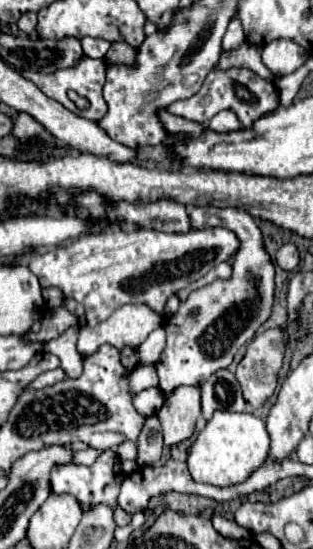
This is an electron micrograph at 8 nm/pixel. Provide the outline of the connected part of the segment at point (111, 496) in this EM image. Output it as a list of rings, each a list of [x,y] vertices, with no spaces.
[[[105,450],[97,458],[97,462],[93,466],[79,466],[79,464],[55,466],[51,470],[51,492],[55,492],[55,494],[63,494],[63,492],[73,494],[73,496],[77,496],[81,506],[107,504],[107,506],[115,508],[115,522],[117,522],[117,526],[125,526],[125,524],[129,524],[131,516],[117,506],[117,494],[119,494],[121,480],[123,480],[123,472],[119,468],[119,460],[117,460],[115,452],[113,450]]]

